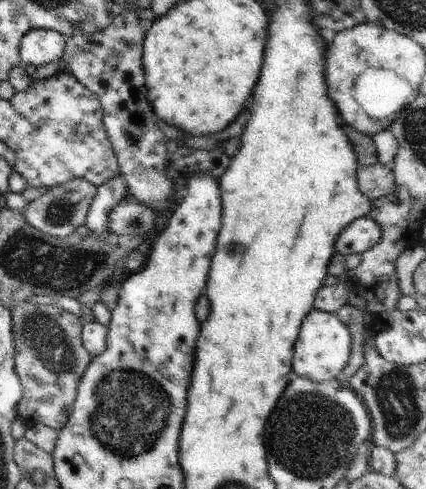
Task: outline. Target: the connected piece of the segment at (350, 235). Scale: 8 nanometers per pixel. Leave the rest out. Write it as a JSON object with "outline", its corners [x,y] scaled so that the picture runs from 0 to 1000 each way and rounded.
{"outline":[[[866,442],[845,444],[829,450],[791,485],[786,519],[800,519],[810,528],[845,521],[873,507],[887,495],[892,481],[890,462]]]}

